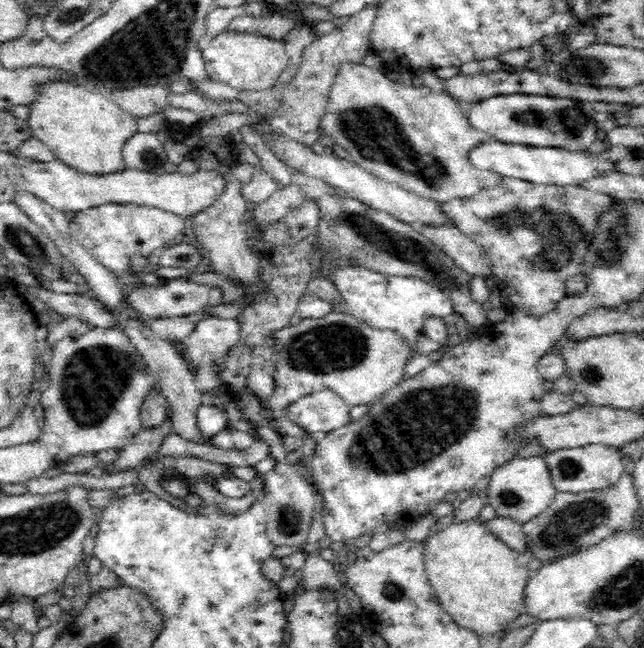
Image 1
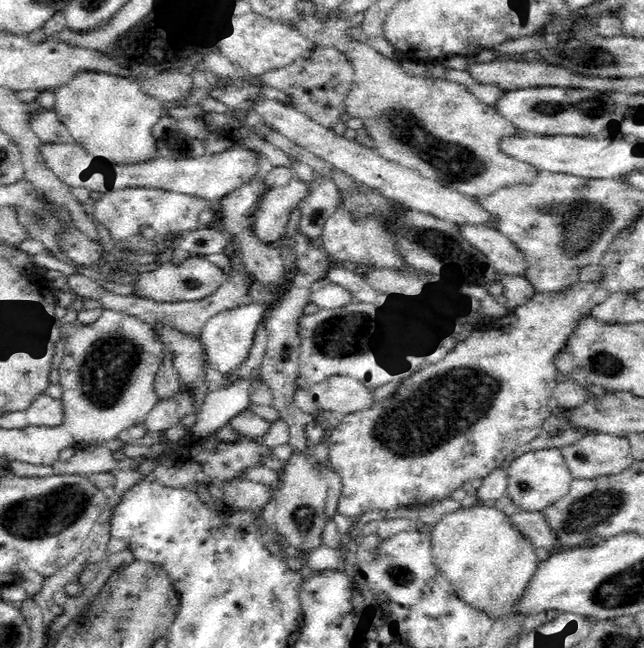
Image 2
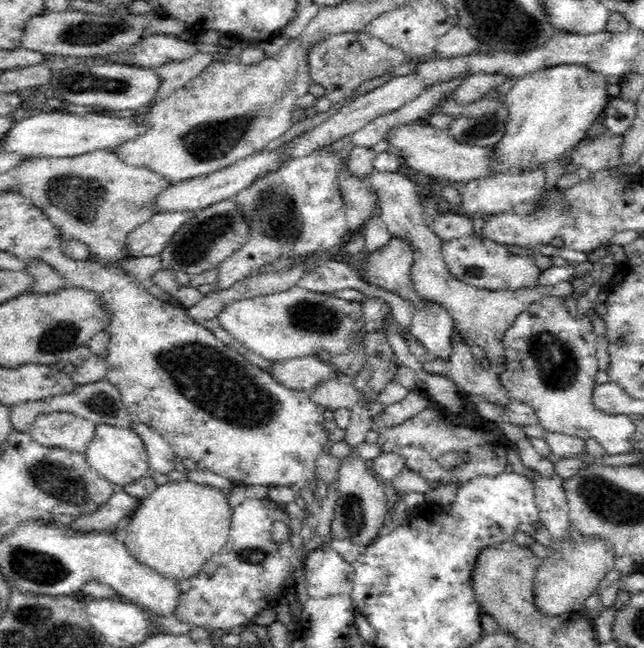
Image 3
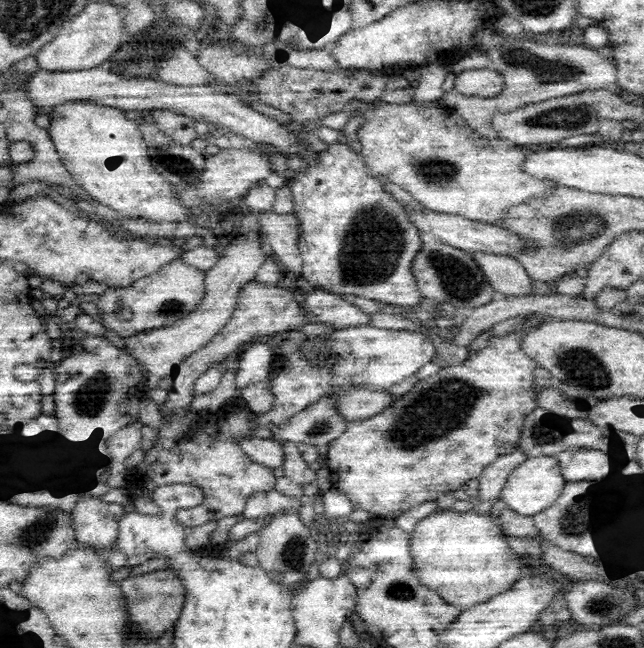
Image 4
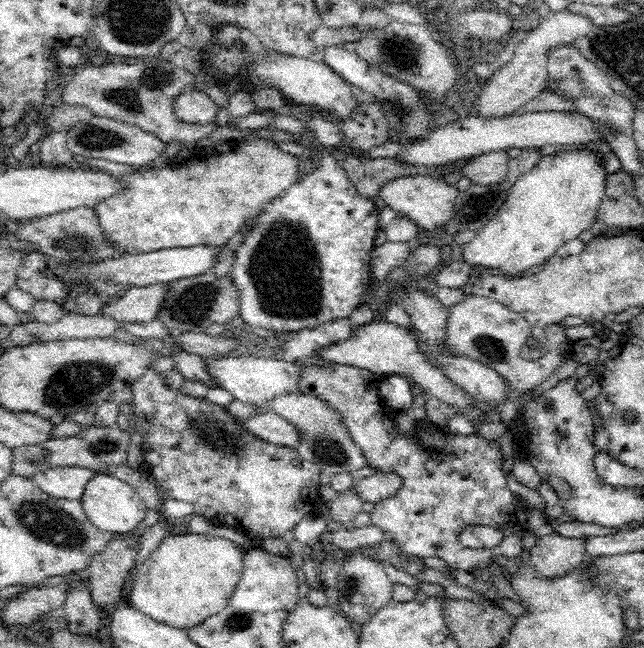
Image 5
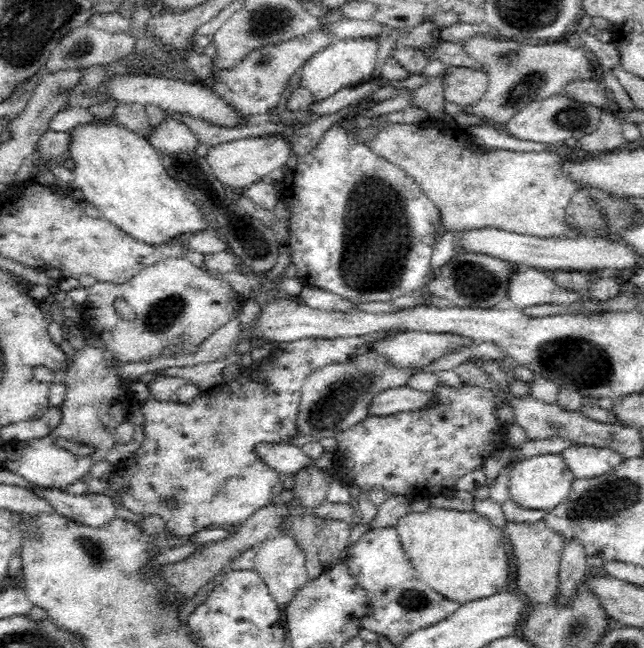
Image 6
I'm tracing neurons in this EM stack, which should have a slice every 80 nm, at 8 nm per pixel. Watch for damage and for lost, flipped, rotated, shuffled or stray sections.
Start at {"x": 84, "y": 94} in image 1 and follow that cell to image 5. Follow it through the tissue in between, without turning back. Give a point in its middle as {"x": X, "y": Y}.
{"x": 558, "y": 198}

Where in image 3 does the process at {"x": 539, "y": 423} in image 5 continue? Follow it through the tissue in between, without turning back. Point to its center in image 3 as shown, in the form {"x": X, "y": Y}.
{"x": 550, "y": 363}

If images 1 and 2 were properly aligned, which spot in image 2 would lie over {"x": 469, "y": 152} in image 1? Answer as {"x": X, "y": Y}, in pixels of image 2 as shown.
{"x": 488, "y": 140}

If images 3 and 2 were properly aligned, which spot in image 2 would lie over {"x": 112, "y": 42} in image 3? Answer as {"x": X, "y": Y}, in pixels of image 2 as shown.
{"x": 555, "y": 66}

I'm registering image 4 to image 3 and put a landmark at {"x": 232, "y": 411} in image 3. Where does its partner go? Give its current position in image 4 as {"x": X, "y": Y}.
{"x": 414, "y": 445}

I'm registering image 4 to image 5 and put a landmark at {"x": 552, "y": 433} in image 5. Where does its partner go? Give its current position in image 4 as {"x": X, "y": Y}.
{"x": 101, "y": 393}

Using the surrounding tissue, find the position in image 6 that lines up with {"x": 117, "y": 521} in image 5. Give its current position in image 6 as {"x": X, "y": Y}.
{"x": 532, "y": 500}

